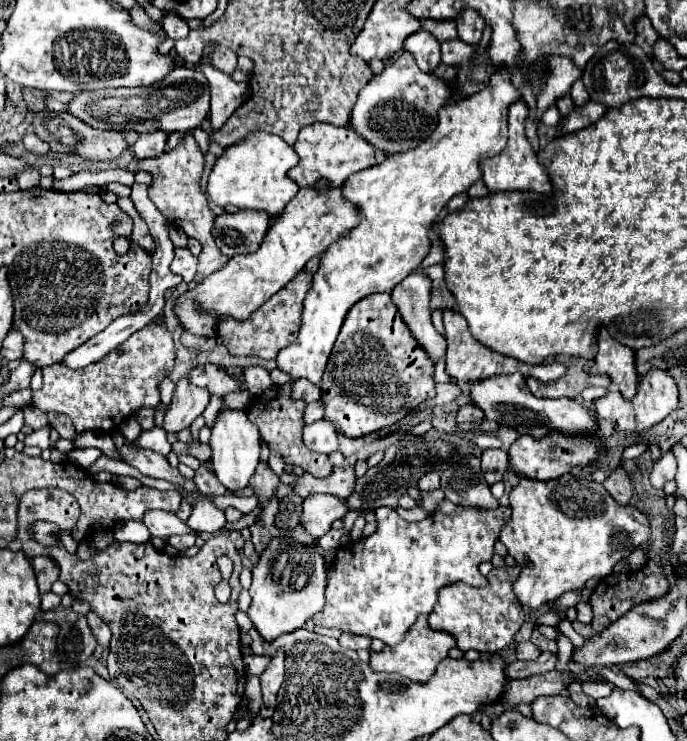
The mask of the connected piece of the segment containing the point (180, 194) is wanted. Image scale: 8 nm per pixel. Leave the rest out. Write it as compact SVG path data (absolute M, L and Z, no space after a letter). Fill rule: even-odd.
M186 132L184 140L170 152L160 154L158 158L148 158L146 162L138 162L136 158L128 164L130 172L140 172L146 170L152 174L152 184L148 186L148 196L154 202L154 206L158 208L158 212L172 224L182 228L188 236L196 238L202 244L202 254L198 256L198 270L194 276L194 282L200 284L206 276L210 276L212 272L220 270L222 266L228 264L228 256L224 256L218 246L214 244L212 238L212 224L214 224L214 214L208 208L208 200L206 196L200 192L200 176L204 170L204 154L200 152L192 132Z

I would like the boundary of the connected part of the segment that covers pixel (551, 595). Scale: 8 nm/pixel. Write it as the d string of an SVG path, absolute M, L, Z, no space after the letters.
M564 474L558 480L534 482L530 478L520 478L518 486L510 492L512 518L502 528L500 542L508 548L514 558L524 558L522 574L514 584L514 594L528 608L540 608L546 602L554 602L566 590L580 590L590 578L606 578L618 560L628 558L636 548L650 542L650 520L640 510L630 504L620 506L608 490L594 482L588 474Z

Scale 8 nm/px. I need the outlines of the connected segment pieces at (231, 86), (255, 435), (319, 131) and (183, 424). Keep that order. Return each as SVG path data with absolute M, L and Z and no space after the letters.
M208 42L200 60L200 70L204 72L204 76L210 82L210 92L212 92L212 102L210 102L210 122L212 122L212 130L220 130L226 120L234 114L234 110L246 102L248 98L248 84L238 84L234 82L228 74L220 72L218 68L212 66L210 62L210 54L214 50L214 46L218 46L216 42Z
M222 408L220 416L216 418L216 424L212 428L210 436L210 446L212 446L212 470L216 478L228 488L228 490L238 490L246 488L248 480L252 478L258 462L260 462L260 430L254 426L244 410L228 410Z
M322 122L304 126L300 130L298 142L294 144L294 150L298 152L300 162L292 170L288 170L288 174L300 188L316 188L320 180L330 182L330 188L338 188L350 174L378 164L374 148L364 138L358 138L348 128L338 128Z
M182 378L176 384L176 392L166 412L162 428L166 430L166 434L188 428L204 412L208 402L210 402L210 394L205 388L194 386L188 378Z

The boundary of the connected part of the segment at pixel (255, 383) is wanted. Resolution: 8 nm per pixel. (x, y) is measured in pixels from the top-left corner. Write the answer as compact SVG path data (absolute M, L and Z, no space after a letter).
M250 366L246 368L246 386L250 392L260 394L260 390L264 390L266 386L270 386L270 378L268 378L268 370L260 368L260 366Z

